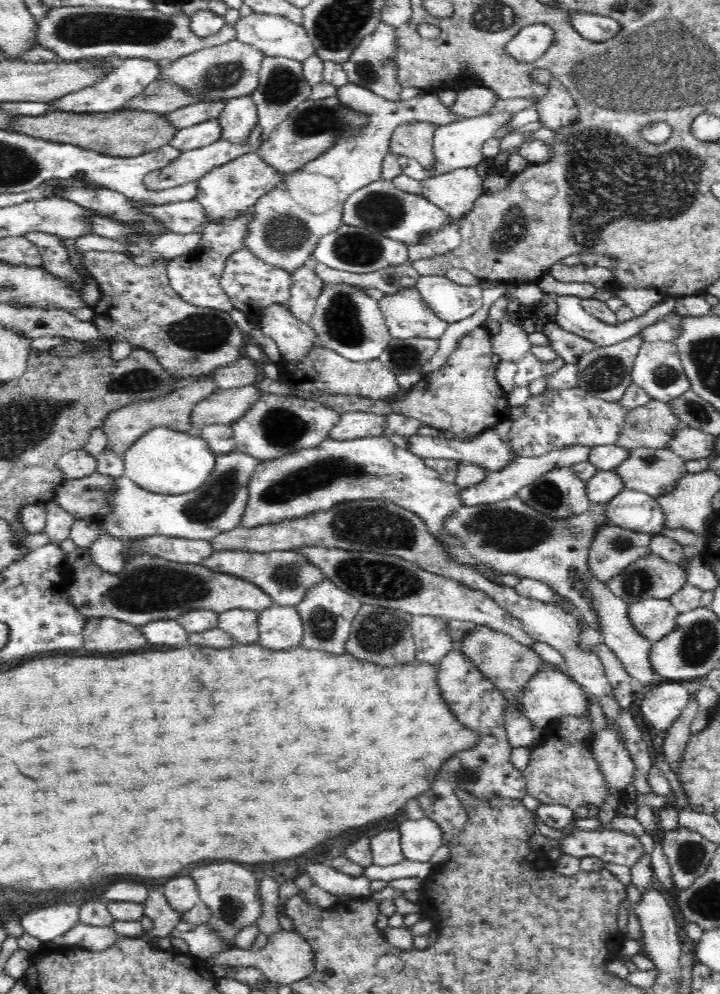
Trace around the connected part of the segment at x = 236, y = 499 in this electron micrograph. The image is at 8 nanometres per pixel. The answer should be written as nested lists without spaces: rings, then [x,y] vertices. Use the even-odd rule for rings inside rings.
[[[232,450],[226,453],[215,453],[214,470],[210,473],[209,479],[196,490],[181,495],[159,495],[144,490],[134,484],[126,475],[114,480],[115,493],[111,496],[113,513],[105,517],[98,516],[92,520],[81,520],[72,525],[69,538],[76,543],[77,547],[89,547],[101,534],[98,526],[105,528],[105,532],[124,542],[127,539],[142,539],[143,537],[166,536],[176,539],[191,540],[214,540],[222,532],[228,532],[241,524],[242,517],[249,499],[248,485],[256,470],[266,460],[260,460],[254,455],[241,450]]]

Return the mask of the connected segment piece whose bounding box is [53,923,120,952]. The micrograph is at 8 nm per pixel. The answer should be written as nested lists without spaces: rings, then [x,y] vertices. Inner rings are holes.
[[[78,923],[64,936],[59,936],[53,941],[60,945],[74,945],[90,949],[92,952],[100,952],[116,942],[120,936],[110,926],[90,926]]]

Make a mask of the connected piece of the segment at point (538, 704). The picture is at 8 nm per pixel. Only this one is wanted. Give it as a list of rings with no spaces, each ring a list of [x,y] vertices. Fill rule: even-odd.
[[[542,669],[535,674],[524,688],[520,698],[522,713],[532,723],[532,727],[536,729],[545,729],[554,718],[565,714],[584,714],[589,712],[590,703],[586,701],[584,691],[576,681],[574,681],[566,673],[556,671],[556,669]]]

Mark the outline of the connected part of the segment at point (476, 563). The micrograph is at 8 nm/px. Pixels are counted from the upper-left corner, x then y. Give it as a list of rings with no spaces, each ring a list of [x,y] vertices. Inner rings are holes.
[[[514,494],[512,498],[492,504],[464,505],[447,520],[445,528],[460,539],[459,545],[448,548],[458,562],[479,571],[493,568],[500,575],[518,574],[522,578],[540,580],[553,588],[560,598],[570,601],[577,616],[584,619],[588,627],[602,634],[593,598],[587,592],[587,582],[598,581],[590,568],[589,550],[598,530],[610,524],[606,507],[597,502],[591,502],[584,512],[552,518]]]

